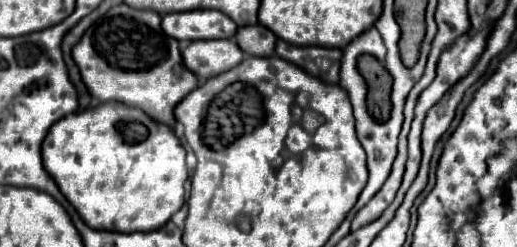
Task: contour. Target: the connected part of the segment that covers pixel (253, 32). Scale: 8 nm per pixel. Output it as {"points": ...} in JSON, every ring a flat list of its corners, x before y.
{"points":[[262,24,242,26,236,32,236,42,248,56,270,56,270,54,274,54,276,40,278,38]]}

